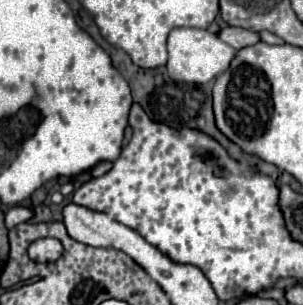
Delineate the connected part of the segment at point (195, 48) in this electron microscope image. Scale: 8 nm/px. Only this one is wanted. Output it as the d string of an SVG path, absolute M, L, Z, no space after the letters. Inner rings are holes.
M174 28L168 36L168 76L174 82L188 84L206 84L224 72L234 58L234 48L218 40L216 34L200 28Z

